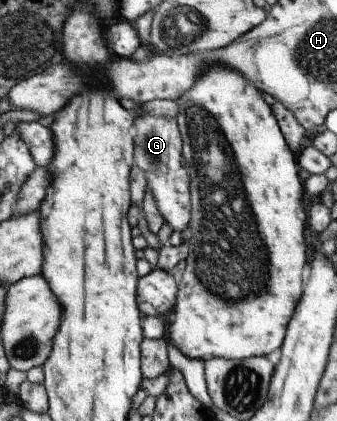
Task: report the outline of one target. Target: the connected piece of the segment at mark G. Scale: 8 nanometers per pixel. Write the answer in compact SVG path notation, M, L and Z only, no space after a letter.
M149 116L135 117L132 123L133 163L143 170L146 185L156 201L156 208L164 223L168 223L172 231L183 231L190 220L189 176L182 161L182 141L176 119Z

